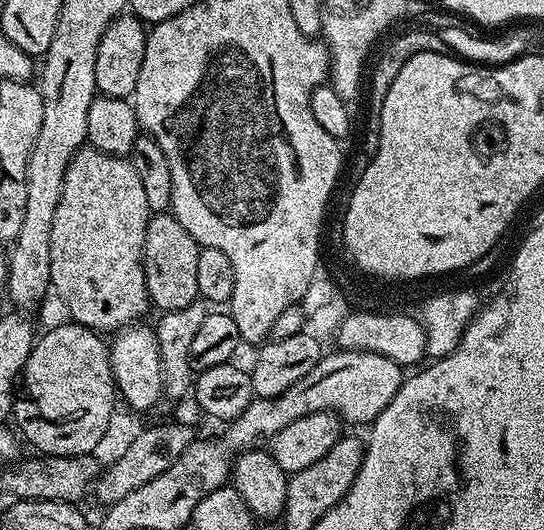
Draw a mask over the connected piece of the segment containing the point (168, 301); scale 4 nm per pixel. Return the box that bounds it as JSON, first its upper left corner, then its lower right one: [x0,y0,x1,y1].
[143,212,200,313]

